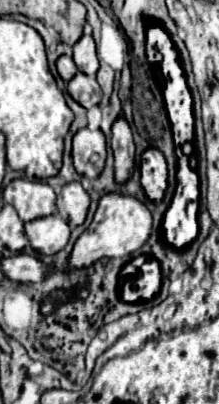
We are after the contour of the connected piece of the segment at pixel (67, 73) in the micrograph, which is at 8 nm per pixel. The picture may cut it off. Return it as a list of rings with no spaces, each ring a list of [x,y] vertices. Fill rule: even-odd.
[[[62,55],[62,57],[56,61],[56,67],[58,67],[58,75],[60,75],[64,81],[70,81],[70,79],[78,73],[74,59],[68,57],[68,55]]]

